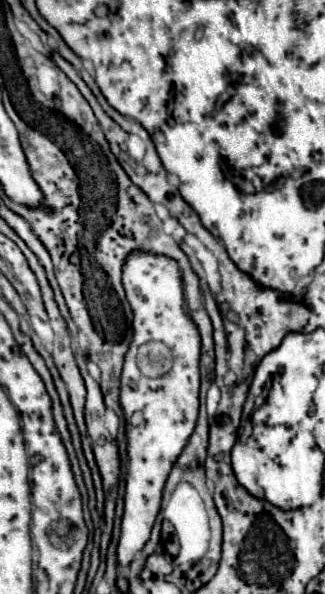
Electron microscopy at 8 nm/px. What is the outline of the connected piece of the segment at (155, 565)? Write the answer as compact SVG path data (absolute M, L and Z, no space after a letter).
M150 555L146 561L146 569L150 569L156 577L166 577L172 573L172 557L170 555Z

